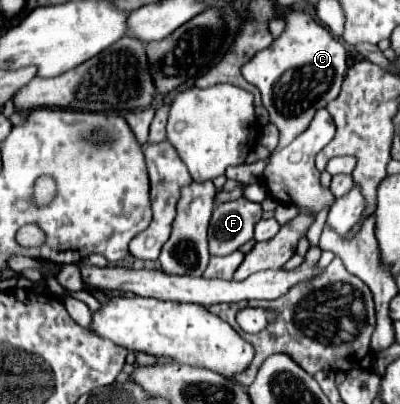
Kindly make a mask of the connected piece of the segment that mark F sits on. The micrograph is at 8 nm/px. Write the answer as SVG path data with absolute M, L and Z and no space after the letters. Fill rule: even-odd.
M244 197L216 205L208 229L210 253L228 255L236 251L240 245L254 237L254 225L260 219L262 219L260 203L252 203Z

